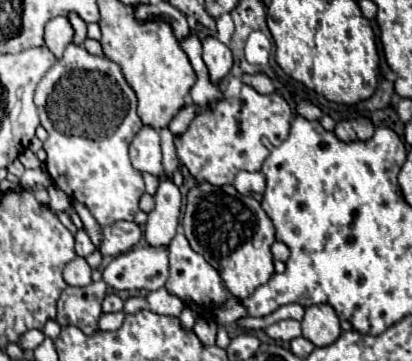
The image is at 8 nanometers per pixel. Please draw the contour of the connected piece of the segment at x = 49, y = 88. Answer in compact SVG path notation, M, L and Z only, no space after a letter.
M70 43L64 51L64 57L58 59L38 83L34 103L38 107L40 125L48 131L48 139L44 141L44 151L48 153L48 157L44 165L54 185L60 187L72 201L84 203L102 227L114 225L122 219L132 221L136 211L140 209L138 201L144 195L144 181L138 169L130 165L128 145L132 137L140 131L142 121L136 113L136 93L126 83L122 69L108 57L92 55L82 45Z

